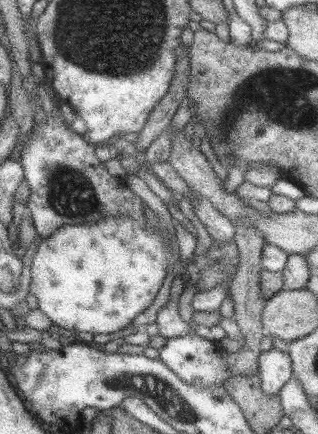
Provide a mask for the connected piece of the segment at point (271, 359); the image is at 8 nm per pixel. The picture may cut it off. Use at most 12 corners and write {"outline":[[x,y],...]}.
{"outline":[[273,348],[258,358],[261,391],[278,394],[292,376],[288,353]]}

